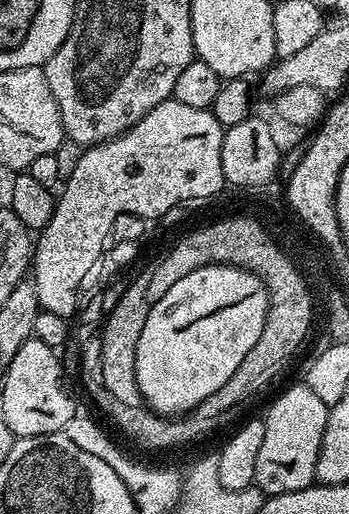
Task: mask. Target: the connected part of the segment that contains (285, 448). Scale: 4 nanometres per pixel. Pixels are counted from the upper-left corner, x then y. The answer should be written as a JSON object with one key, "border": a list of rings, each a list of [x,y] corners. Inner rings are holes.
{"border":[[[303,384],[284,390],[272,402],[268,414],[263,415],[266,432],[262,435],[262,448],[254,464],[254,485],[265,496],[305,490],[316,482],[318,452],[326,432],[330,407],[318,400],[315,392]]]}

